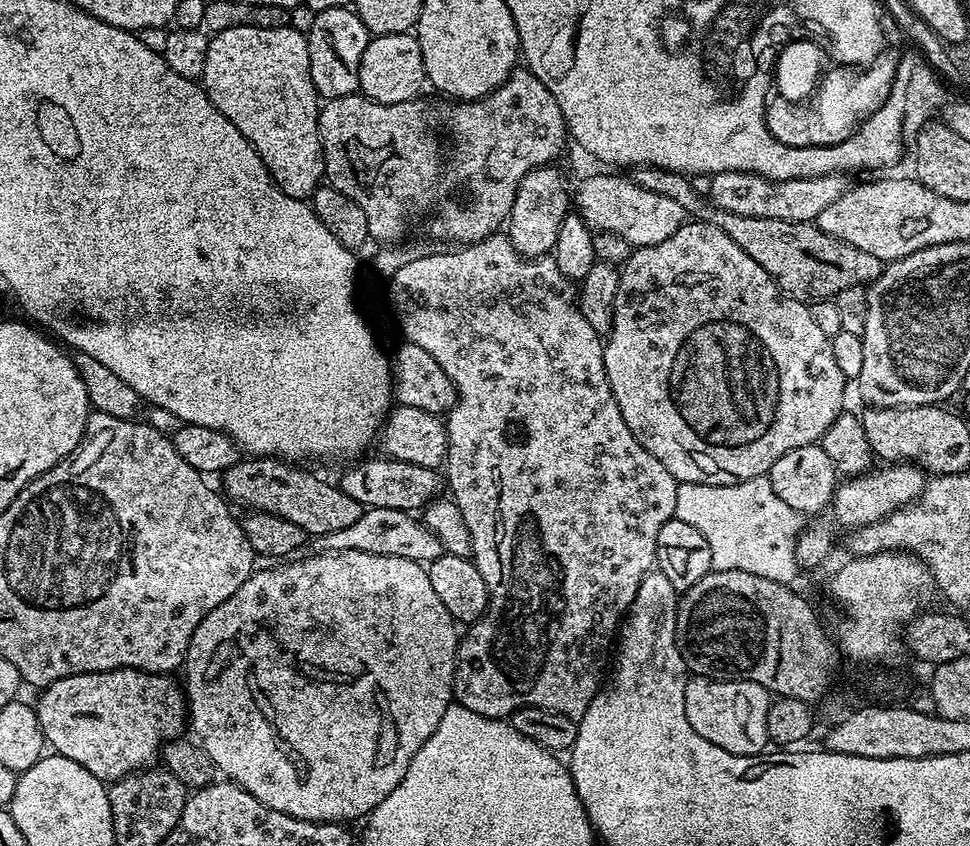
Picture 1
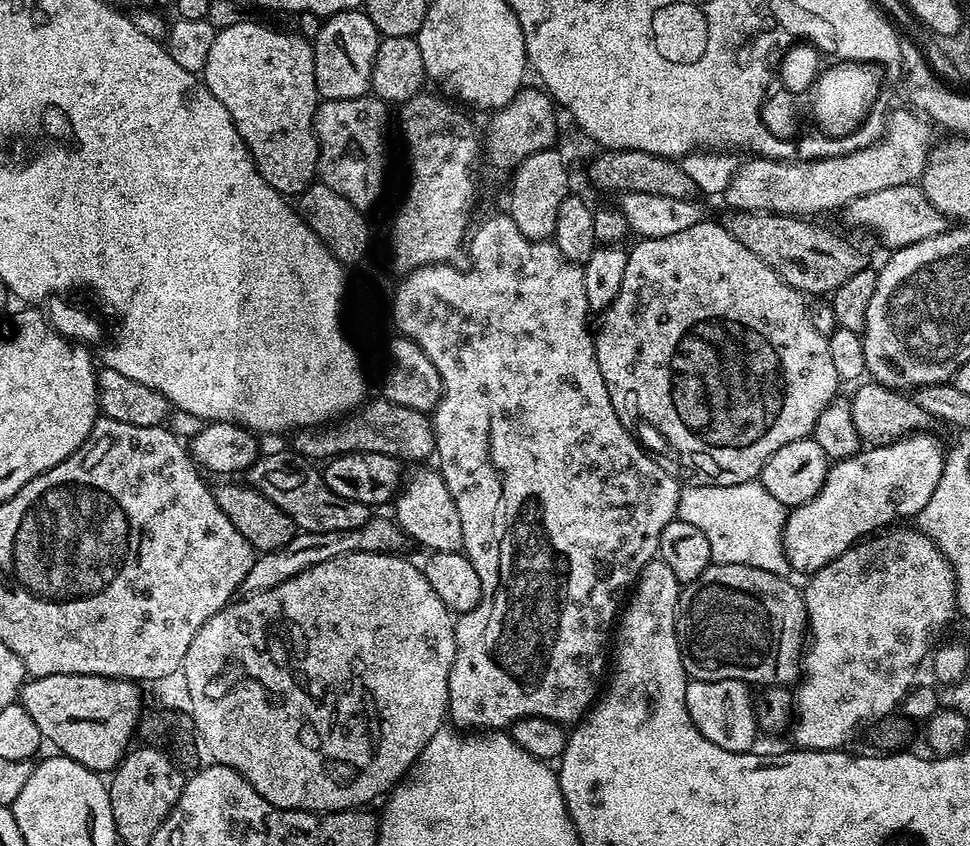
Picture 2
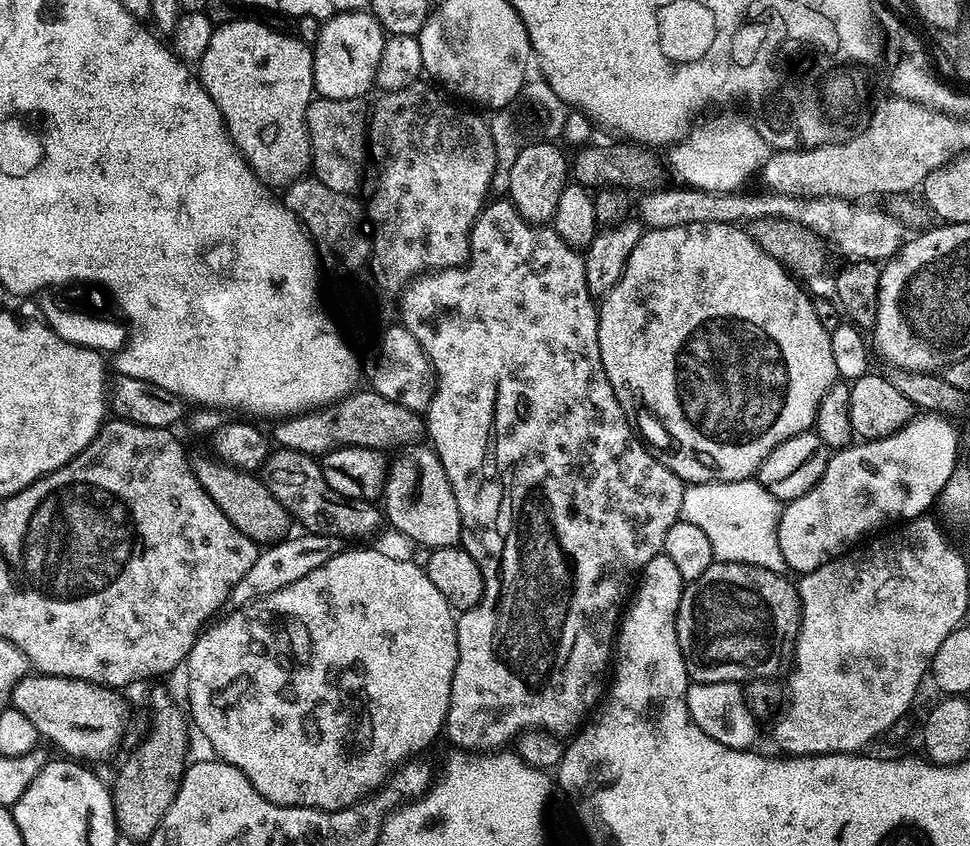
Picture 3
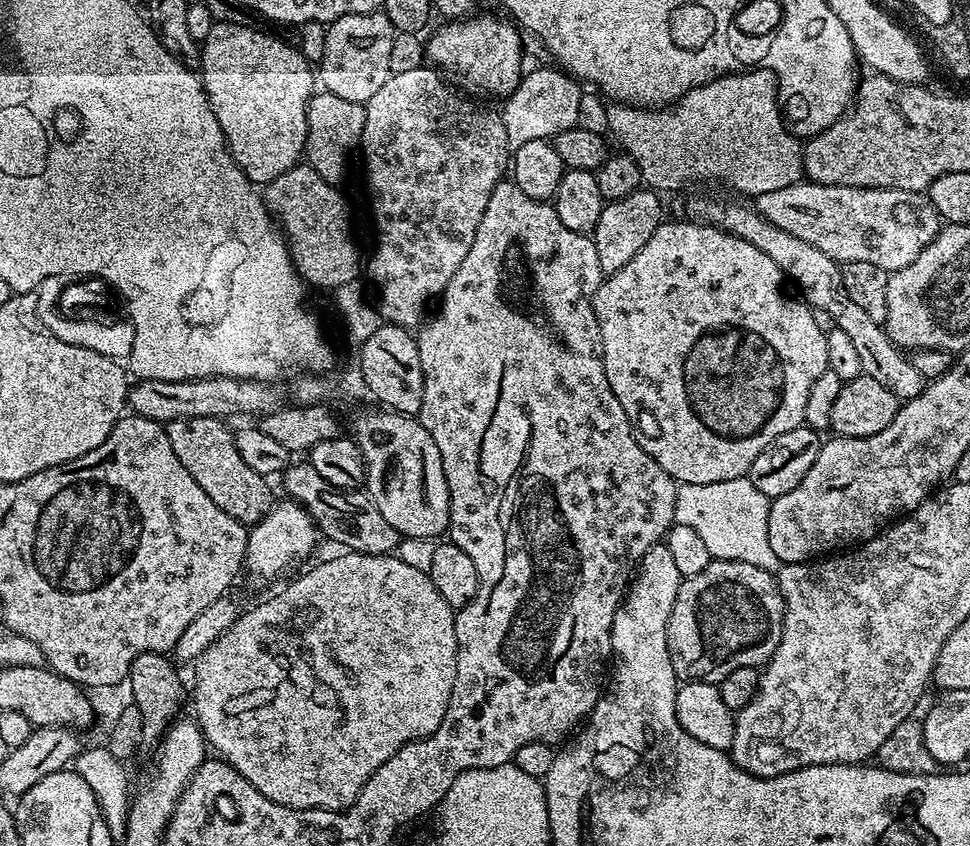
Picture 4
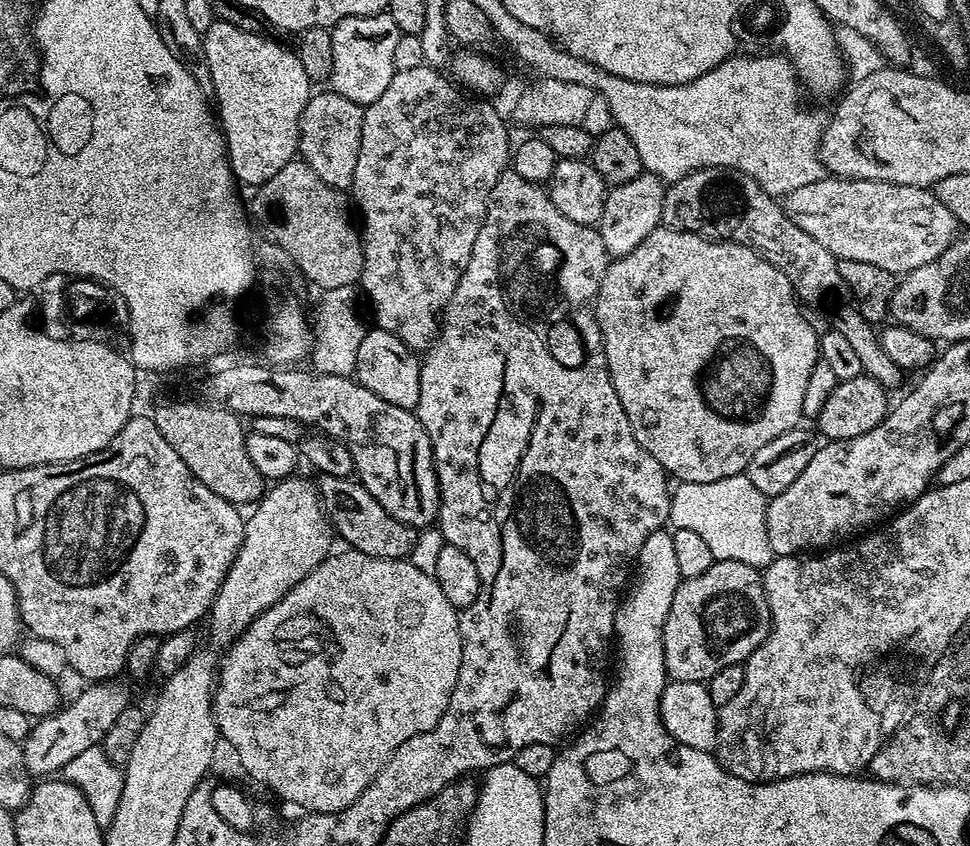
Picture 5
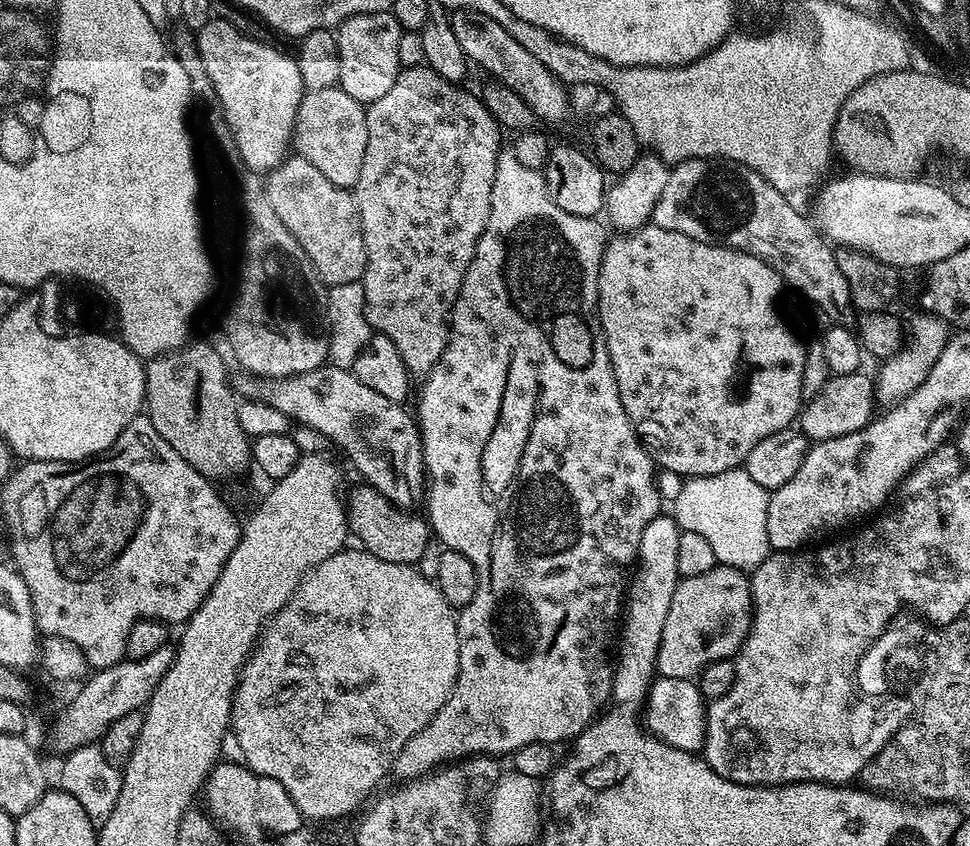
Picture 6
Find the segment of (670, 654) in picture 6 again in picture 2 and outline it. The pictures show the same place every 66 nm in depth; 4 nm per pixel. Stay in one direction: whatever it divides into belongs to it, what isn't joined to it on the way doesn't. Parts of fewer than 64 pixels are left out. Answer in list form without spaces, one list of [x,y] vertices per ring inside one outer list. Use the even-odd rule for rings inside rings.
[[[713,562],[698,579],[683,585],[676,611],[676,637],[689,680],[795,685],[802,676],[808,615],[803,591],[790,581],[788,576],[770,574],[758,566]]]

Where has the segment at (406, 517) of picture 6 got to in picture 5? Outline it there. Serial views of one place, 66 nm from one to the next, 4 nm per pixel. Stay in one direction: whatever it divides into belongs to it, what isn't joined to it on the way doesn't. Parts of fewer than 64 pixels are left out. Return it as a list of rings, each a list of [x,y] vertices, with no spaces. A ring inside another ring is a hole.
[[[321,475],[315,481],[320,503],[333,526],[335,535],[345,540],[349,549],[370,554],[374,558],[387,560],[403,560],[409,555],[408,551],[416,544],[417,529],[398,522],[366,491],[355,479]]]

